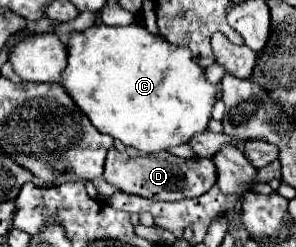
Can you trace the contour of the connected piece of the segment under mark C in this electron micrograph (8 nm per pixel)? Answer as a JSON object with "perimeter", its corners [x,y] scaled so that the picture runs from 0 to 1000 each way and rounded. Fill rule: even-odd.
{"perimeter":[[[476,97],[436,105],[307,105],[233,154],[233,259],[206,308],[206,348],[240,381],[314,510],[470,607],[476,632],[530,623],[605,583],[632,583],[659,543],[693,534],[733,413],[733,348],[699,332],[693,283],[659,251],[632,186],[578,178],[537,138],[497,130]]]}

